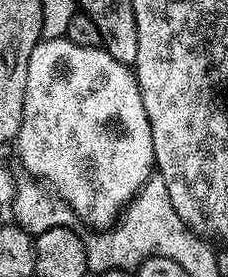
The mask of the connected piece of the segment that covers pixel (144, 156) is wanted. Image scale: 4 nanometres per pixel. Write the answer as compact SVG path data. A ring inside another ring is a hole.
M65 38L47 39L40 39L25 56L27 81L23 84L23 117L17 137L20 165L22 171L42 180L60 196L74 210L76 221L84 220L91 230L106 230L156 171L153 130L145 114L145 102L141 102L134 71L117 62L106 48L77 46Z

